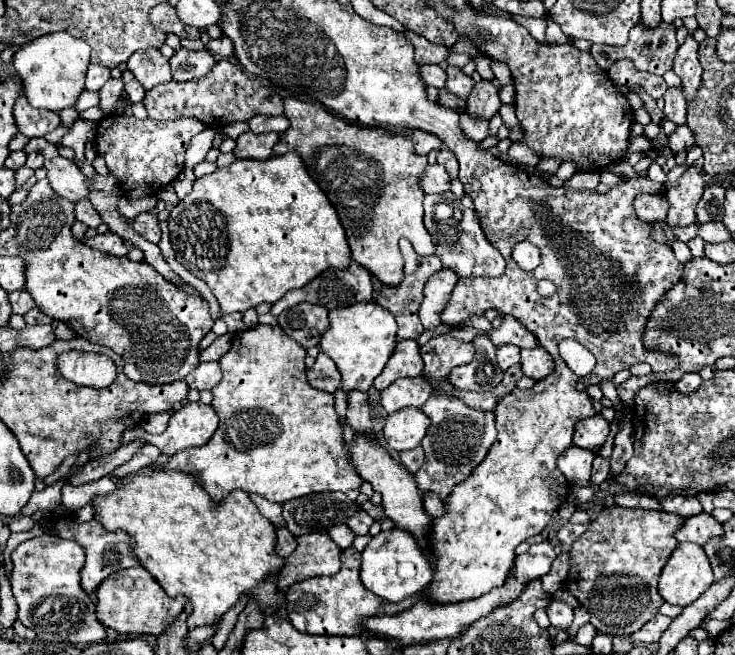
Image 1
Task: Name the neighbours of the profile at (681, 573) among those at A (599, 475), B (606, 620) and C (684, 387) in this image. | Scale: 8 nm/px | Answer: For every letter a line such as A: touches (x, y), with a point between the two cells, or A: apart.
A: apart
B: touches (660, 573)
C: apart

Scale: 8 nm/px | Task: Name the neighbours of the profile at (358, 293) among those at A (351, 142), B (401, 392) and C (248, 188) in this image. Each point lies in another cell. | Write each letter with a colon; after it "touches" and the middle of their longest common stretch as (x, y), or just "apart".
A: touches (364, 268)
B: apart
C: touches (312, 279)

